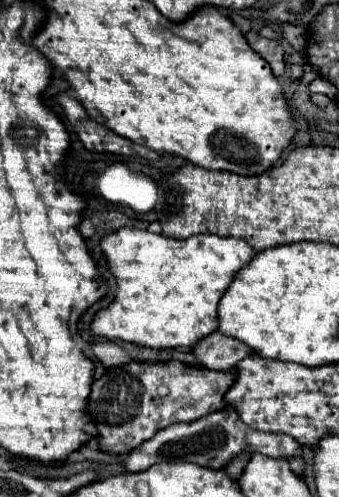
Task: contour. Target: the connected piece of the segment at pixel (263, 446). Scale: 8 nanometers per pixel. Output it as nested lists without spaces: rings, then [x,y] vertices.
[[[224,407],[196,423],[174,423],[164,431],[158,431],[148,443],[132,449],[126,455],[126,471],[146,471],[154,463],[196,463],[210,469],[222,469],[232,457],[250,449],[252,453],[264,453],[268,457],[298,457],[300,445],[296,439],[284,433],[266,433],[250,429],[246,423],[240,423],[240,417],[232,407]]]

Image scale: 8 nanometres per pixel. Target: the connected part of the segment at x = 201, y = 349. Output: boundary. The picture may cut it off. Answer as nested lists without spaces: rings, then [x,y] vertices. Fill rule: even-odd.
[[[214,331],[192,347],[192,355],[206,369],[228,371],[234,369],[240,359],[252,355],[252,349],[234,337]]]

